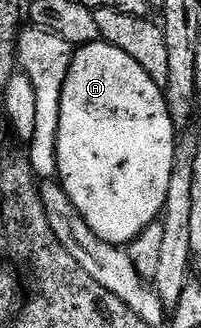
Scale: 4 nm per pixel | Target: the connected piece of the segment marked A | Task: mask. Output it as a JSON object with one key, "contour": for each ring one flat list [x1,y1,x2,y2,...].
{"contour":[[103,42,82,44,73,51,72,65,66,74,66,82,62,86,60,121,56,135,56,171,60,187,74,202,76,211,83,214,90,230,94,230,94,234,98,234,98,238,102,238,102,242,127,246,132,243,135,236,142,234,142,230,146,230,146,226,155,224,161,219,166,206,166,193,170,191,170,174,174,170,177,143,178,129,176,123,170,118,170,110,164,101,163,87,156,84,154,78,150,78,150,74,146,74,146,70,142,70,142,66,138,66,138,62,134,62,134,58,130,58,130,54]]}

